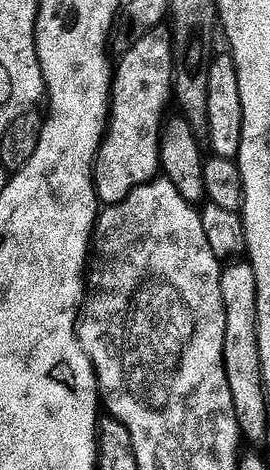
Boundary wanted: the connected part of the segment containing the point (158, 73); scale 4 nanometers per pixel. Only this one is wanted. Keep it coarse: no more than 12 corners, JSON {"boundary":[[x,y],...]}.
{"boundary":[[172,37],[123,52],[92,180],[120,203],[161,170]]}

